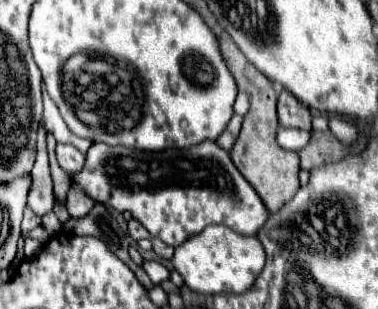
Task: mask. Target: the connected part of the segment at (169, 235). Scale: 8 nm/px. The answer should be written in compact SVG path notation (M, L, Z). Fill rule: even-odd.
M215 141L161 153L93 143L85 167L73 175L73 183L91 199L107 203L119 213L131 211L153 237L159 237L173 247L215 223L227 225L241 235L255 235L269 217L269 211L255 189L237 171L229 153Z

